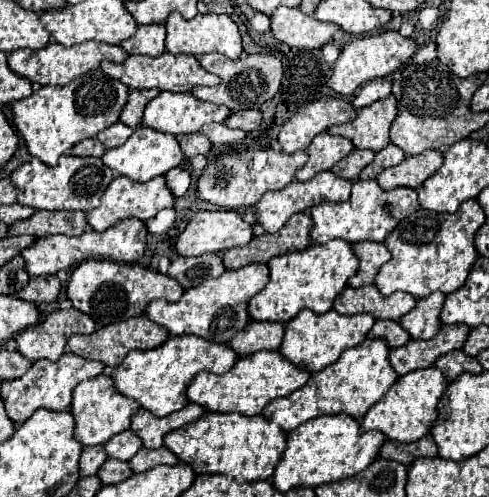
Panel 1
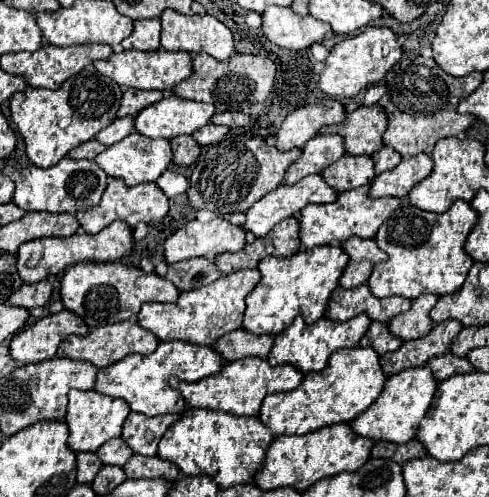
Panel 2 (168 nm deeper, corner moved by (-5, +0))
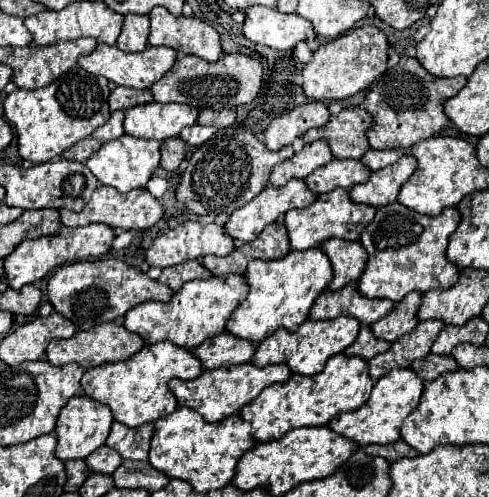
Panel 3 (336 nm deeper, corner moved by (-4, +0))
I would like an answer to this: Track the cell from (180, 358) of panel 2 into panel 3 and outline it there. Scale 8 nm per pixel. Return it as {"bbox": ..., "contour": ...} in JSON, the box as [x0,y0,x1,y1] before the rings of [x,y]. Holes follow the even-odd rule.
{"bbox":[80,342,202,428],"contour":[[[158,342],[150,346],[146,344],[126,362],[102,364],[86,370],[80,380],[80,386],[84,388],[84,394],[88,398],[108,406],[112,410],[114,420],[128,428],[138,428],[142,424],[156,422],[158,418],[164,418],[166,414],[172,414],[176,410],[176,398],[170,396],[168,390],[170,378],[192,380],[198,374],[202,374],[202,364],[198,364],[198,358],[194,358],[192,352],[172,342]]]}

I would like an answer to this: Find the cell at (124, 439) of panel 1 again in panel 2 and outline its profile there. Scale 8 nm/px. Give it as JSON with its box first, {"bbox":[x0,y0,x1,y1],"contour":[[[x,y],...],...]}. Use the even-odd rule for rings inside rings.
{"bbox":[97,438,133,466],"contour":[[[113,438],[109,442],[105,442],[99,450],[97,450],[99,458],[105,462],[105,464],[113,464],[113,466],[123,466],[131,456],[133,456],[133,450],[125,444],[123,438]]]}

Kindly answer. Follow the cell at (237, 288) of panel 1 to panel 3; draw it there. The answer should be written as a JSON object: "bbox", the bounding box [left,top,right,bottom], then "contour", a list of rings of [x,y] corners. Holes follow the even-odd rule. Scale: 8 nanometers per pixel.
{"bbox":[124,274,246,350],"contour":[[[238,274],[212,276],[208,280],[190,280],[182,286],[170,302],[144,302],[124,314],[124,328],[138,334],[146,344],[170,340],[186,350],[200,346],[206,338],[224,332],[224,322],[232,316],[238,302],[246,294],[246,280]]]}

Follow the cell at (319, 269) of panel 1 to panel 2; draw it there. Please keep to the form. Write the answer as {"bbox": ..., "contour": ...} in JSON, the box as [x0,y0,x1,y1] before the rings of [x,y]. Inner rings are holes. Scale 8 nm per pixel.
{"bbox":[243,246,349,334],"contour":[[[317,246],[311,250],[301,250],[291,258],[279,258],[279,256],[269,256],[259,262],[261,270],[261,282],[255,286],[255,290],[247,296],[247,310],[243,318],[243,328],[253,332],[253,334],[279,334],[283,328],[289,328],[295,320],[295,316],[303,316],[307,324],[317,322],[321,316],[325,316],[329,298],[333,290],[339,286],[339,278],[345,272],[349,264],[349,256],[345,254],[343,248],[339,246]]]}

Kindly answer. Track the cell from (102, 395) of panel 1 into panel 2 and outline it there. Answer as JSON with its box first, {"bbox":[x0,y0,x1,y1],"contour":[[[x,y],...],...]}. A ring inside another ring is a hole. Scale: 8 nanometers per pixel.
{"bbox":[65,390,131,452],"contour":[[[69,390],[69,406],[65,416],[69,426],[69,446],[75,452],[95,452],[107,440],[121,436],[123,422],[129,412],[131,410],[123,398],[103,396],[97,390]]]}

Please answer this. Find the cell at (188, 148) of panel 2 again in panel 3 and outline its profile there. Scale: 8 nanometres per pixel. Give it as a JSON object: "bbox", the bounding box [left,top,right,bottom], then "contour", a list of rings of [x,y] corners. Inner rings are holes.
{"bbox":[160,138,186,172],"contour":[[[168,138],[166,142],[160,142],[160,154],[162,154],[160,168],[174,172],[174,170],[178,170],[178,166],[184,160],[186,144],[182,142],[182,138]]]}

